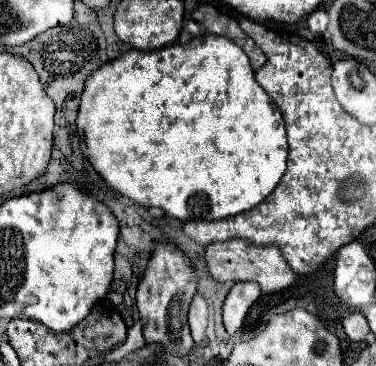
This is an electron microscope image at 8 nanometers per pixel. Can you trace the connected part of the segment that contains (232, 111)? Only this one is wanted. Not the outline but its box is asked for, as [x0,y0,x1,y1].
[77,33,289,221]

